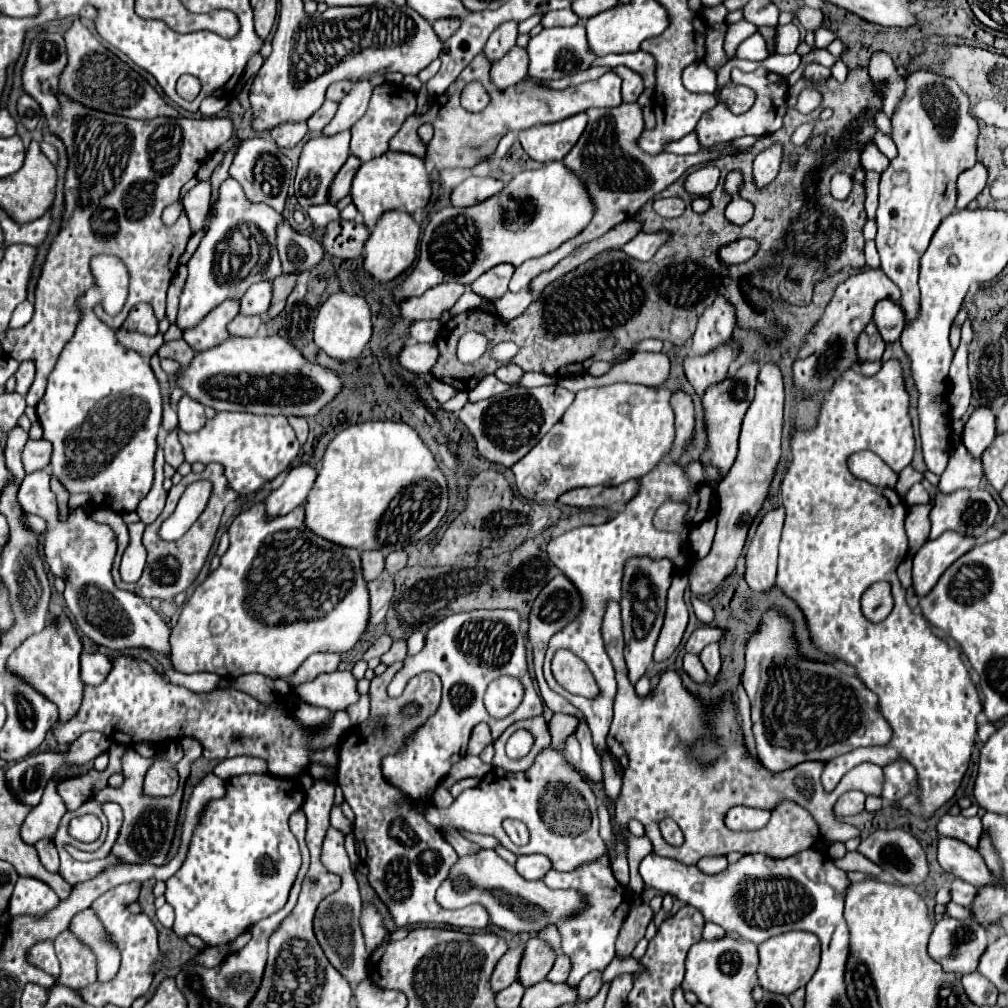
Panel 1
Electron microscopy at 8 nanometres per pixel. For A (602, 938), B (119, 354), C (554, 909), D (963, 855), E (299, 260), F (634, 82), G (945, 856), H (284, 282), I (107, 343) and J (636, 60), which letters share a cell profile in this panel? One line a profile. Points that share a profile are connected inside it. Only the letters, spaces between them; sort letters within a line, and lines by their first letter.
A
B I
C
D G
E
F
H
J

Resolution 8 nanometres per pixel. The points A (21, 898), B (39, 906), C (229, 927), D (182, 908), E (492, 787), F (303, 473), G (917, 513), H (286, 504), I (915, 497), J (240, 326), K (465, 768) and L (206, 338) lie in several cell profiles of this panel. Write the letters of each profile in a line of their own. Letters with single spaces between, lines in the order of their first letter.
A B
C D
E
F H
G
I
J
K
L

